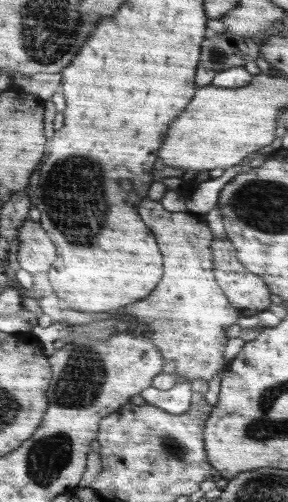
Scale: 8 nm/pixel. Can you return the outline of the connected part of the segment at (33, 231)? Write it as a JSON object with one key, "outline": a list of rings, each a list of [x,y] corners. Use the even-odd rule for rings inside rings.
{"outline":[[[30,220],[20,228],[19,251],[17,261],[19,267],[28,271],[32,276],[43,273],[55,261],[55,245],[49,241],[49,236],[38,222]]]}

